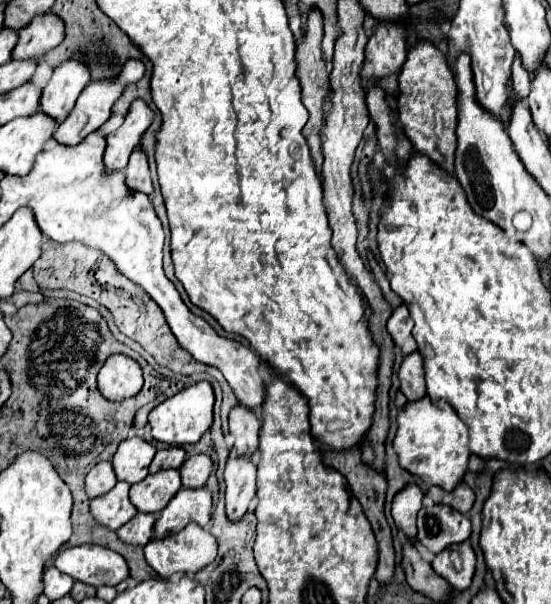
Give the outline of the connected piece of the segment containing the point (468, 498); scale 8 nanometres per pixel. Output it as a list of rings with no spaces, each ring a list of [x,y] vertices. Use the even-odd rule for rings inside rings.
[[[461,484],[461,488],[455,488],[453,492],[441,492],[441,488],[429,488],[427,498],[431,498],[435,504],[447,504],[461,514],[467,514],[475,502],[475,494],[467,484]]]

